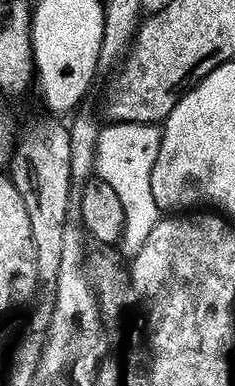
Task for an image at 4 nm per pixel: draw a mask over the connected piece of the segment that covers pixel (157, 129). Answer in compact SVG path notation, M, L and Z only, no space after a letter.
M111 122L99 129L95 146L95 172L98 179L113 186L113 191L121 200L123 232L117 241L117 248L127 258L135 257L137 250L145 246L145 238L149 238L149 230L153 230L153 226L161 219L161 210L153 198L151 179L153 162L157 158L162 137L163 130L159 124Z

